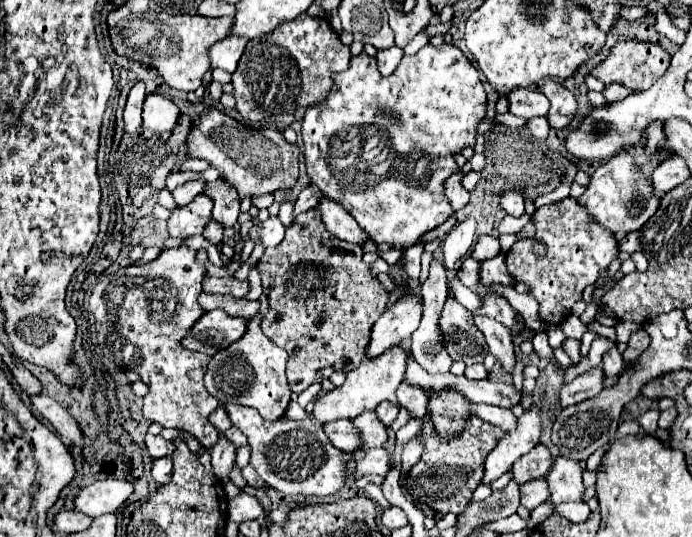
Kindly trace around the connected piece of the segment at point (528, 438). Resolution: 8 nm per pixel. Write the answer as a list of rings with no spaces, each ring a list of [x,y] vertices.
[[[532,407],[530,411],[524,411],[524,415],[518,419],[516,431],[506,433],[506,437],[486,457],[486,471],[482,483],[492,483],[494,479],[498,479],[514,465],[514,461],[520,455],[528,453],[538,443],[540,443],[540,411]]]

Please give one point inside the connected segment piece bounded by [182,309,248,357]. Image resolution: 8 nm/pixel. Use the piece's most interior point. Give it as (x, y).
(215, 330)

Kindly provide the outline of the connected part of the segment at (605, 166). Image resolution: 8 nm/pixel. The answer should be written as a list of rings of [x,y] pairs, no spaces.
[[[622,151],[622,155],[614,155],[614,159],[608,159],[594,171],[586,193],[578,201],[610,233],[620,233],[636,231],[638,227],[642,227],[658,209],[660,195],[654,191],[654,187],[650,187],[650,177],[646,177],[634,165],[632,155],[628,151]]]

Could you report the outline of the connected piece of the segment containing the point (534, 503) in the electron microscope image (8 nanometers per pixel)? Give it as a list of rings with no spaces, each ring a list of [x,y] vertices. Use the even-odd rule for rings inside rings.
[[[546,477],[520,485],[520,493],[522,493],[522,503],[532,511],[550,497],[550,489],[546,487]]]

